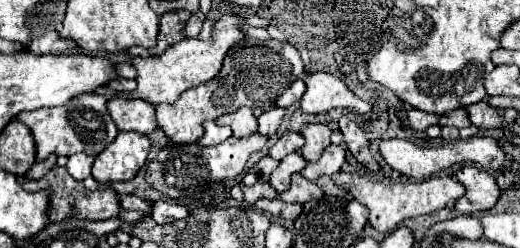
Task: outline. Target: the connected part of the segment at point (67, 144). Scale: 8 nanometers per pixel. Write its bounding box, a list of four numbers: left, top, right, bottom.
[17,94,117,160]

